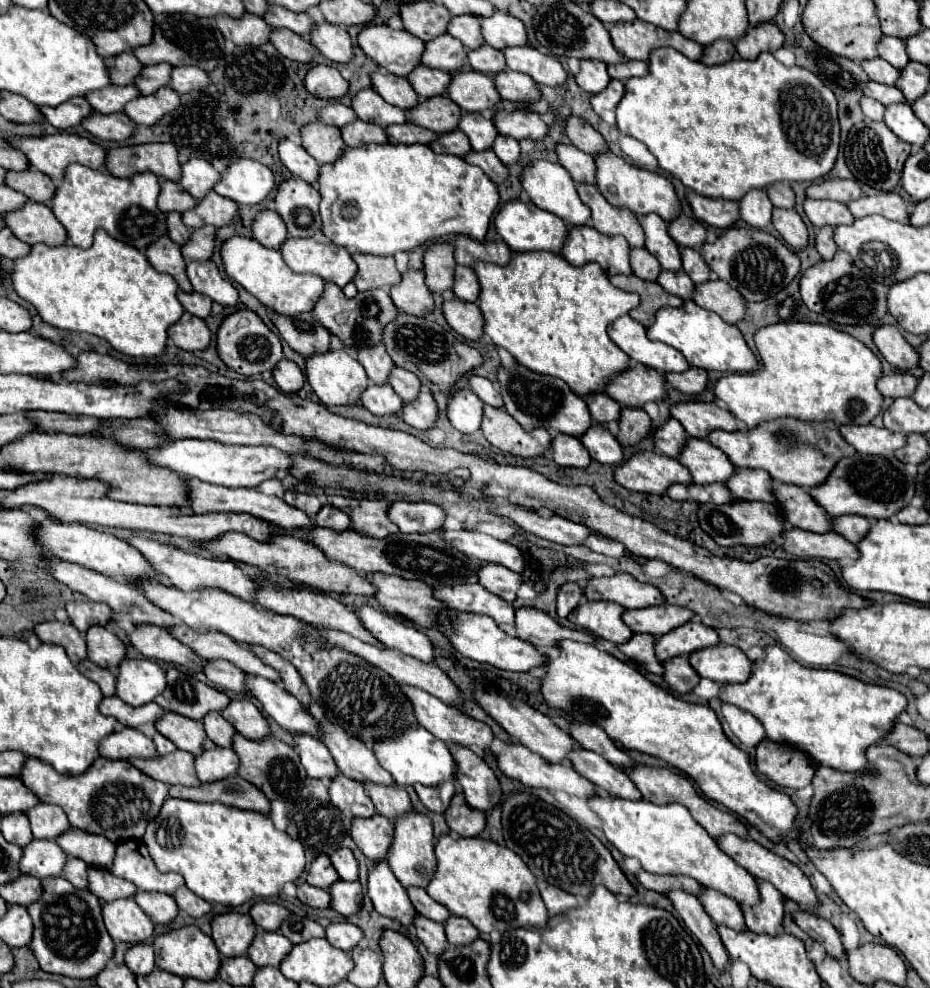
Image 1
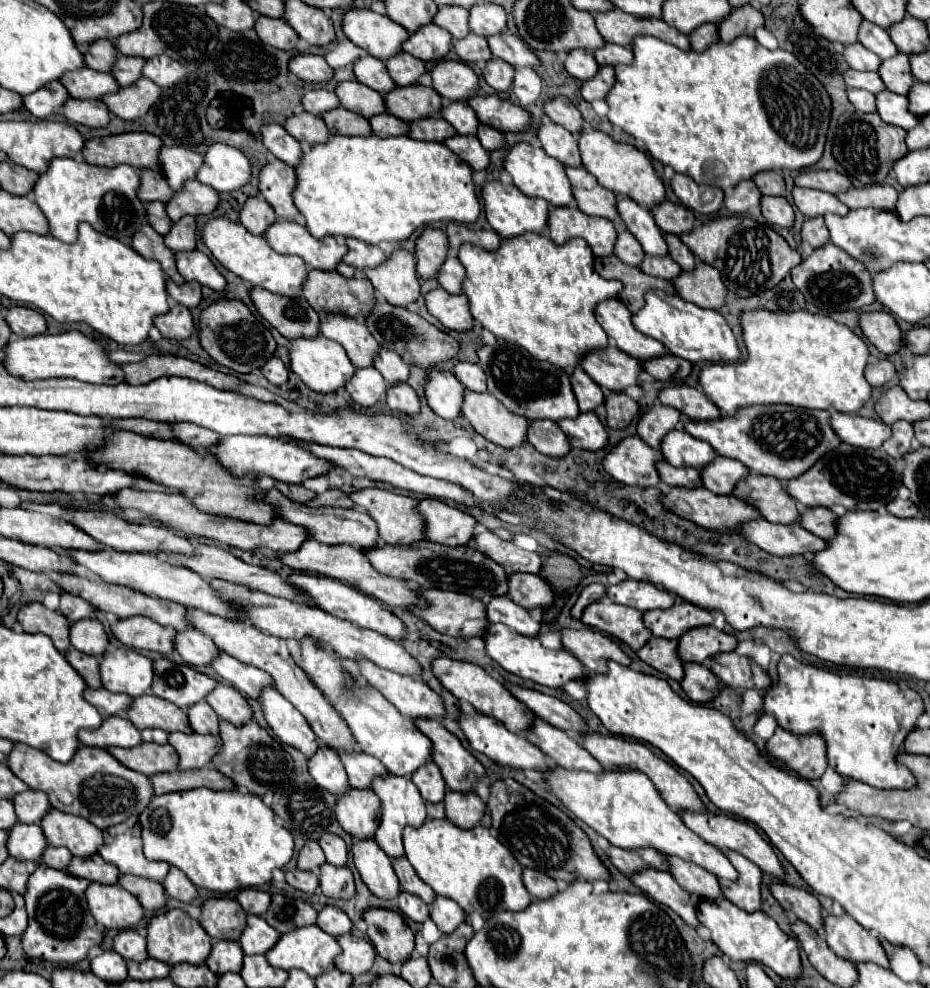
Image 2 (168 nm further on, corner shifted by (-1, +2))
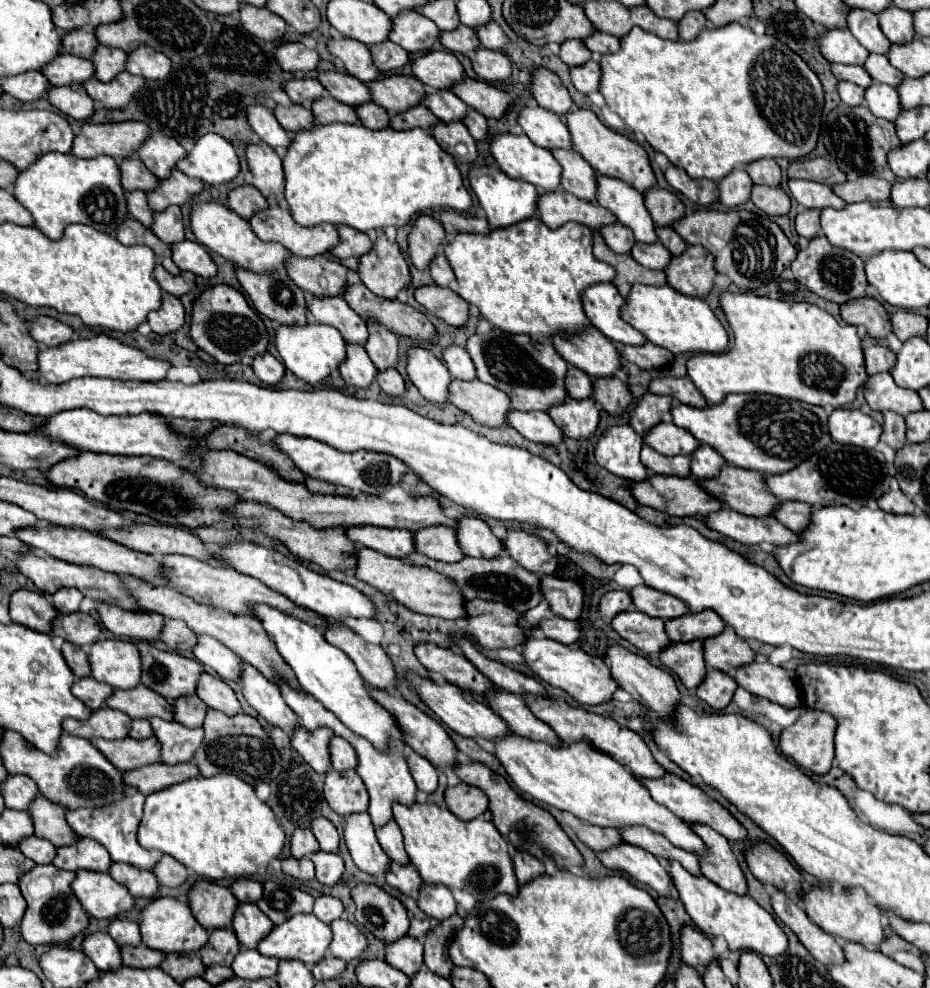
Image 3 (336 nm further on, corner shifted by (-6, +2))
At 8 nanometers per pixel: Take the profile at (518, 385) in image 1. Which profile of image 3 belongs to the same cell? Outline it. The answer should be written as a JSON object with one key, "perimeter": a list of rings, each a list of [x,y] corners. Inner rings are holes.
{"perimeter":[[[492,329],[488,335],[472,335],[466,349],[476,365],[478,379],[504,391],[518,411],[548,411],[568,397],[564,385],[568,363],[554,349],[552,341],[532,347],[526,335],[506,335],[500,329]]]}

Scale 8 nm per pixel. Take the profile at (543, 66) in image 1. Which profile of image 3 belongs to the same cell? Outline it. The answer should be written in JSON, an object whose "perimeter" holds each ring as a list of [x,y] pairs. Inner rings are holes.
{"perimeter":[[[492,21],[476,31],[480,35],[480,43],[492,51],[504,51],[504,47],[510,43],[508,35]]]}

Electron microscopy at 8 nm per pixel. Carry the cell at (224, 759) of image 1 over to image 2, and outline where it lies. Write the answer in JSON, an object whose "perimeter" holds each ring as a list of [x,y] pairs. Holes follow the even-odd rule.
{"perimeter":[[[169,733],[169,745],[179,755],[179,769],[201,769],[211,765],[211,755],[215,755],[215,747],[219,745],[219,737],[215,735],[199,735],[199,733]]]}

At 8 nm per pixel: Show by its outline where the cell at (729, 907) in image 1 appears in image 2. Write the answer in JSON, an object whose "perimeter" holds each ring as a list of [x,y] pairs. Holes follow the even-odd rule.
{"perimeter":[[[665,855],[665,861],[669,865],[669,873],[675,877],[675,881],[691,895],[699,899],[717,899],[721,897],[721,889],[717,883],[717,877],[705,871],[703,867],[683,861],[675,855]]]}

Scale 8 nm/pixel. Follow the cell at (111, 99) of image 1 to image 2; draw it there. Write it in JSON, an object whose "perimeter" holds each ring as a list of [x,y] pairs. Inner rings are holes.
{"perimeter":[[[83,67],[77,71],[67,71],[59,79],[67,89],[69,97],[75,99],[101,99],[105,93],[117,91],[117,83],[109,73],[99,73],[95,69]]]}

